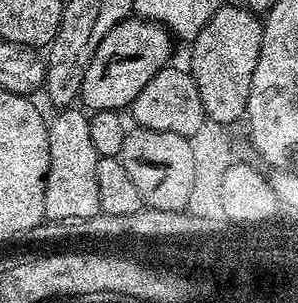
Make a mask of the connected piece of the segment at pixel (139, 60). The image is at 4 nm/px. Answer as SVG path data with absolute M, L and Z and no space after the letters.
M130 18L119 22L108 32L107 38L99 42L99 50L95 50L91 66L87 66L80 103L90 113L128 109L139 90L143 90L143 86L147 86L147 82L151 82L151 78L155 78L155 74L170 63L173 44L175 40L169 29L153 20Z

